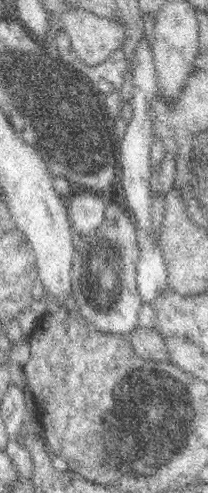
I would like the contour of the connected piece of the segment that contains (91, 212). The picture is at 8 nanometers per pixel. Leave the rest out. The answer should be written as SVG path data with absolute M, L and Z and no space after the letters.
M90 190L74 194L74 198L72 196L72 200L67 202L67 210L72 230L90 234L101 225L106 207L100 198L100 193Z

